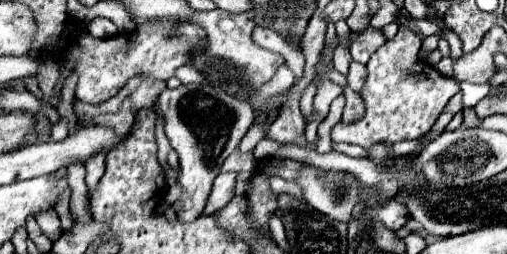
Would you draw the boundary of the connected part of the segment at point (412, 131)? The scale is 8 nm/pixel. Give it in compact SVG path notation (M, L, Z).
M400 26L398 34L392 40L386 40L366 64L368 78L360 96L364 100L366 112L360 120L352 124L338 122L330 136L334 142L358 144L362 148L370 148L374 142L400 142L414 140L422 134L428 134L436 124L440 112L448 104L448 100L460 92L460 82L456 78L442 76L428 62L418 60L418 48L422 40L408 26Z

